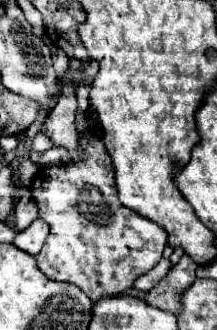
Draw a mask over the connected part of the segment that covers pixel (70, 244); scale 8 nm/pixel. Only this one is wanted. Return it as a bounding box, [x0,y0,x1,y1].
[31,134,167,302]

